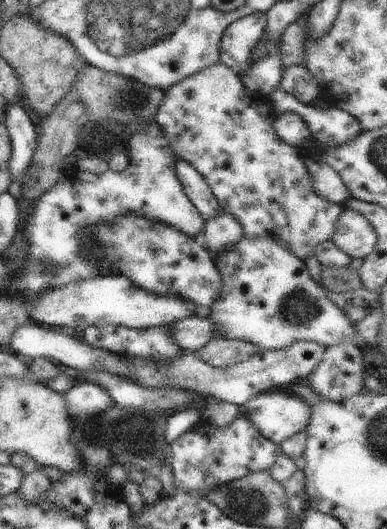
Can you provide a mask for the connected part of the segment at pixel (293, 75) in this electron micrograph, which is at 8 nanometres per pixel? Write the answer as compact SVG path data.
M305 65L288 67L283 72L279 86L305 105L311 105L312 100L320 93L317 80Z

